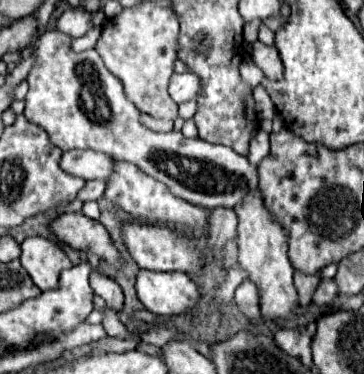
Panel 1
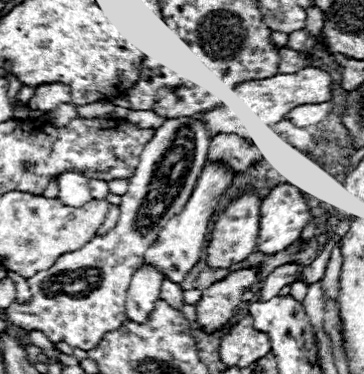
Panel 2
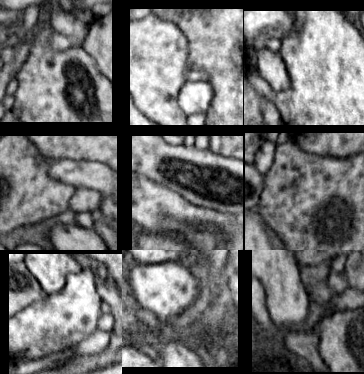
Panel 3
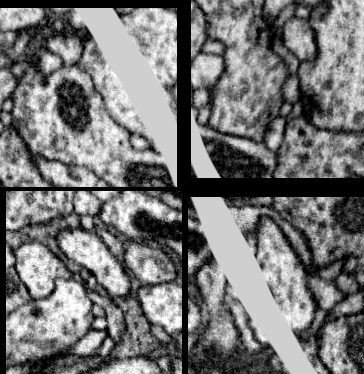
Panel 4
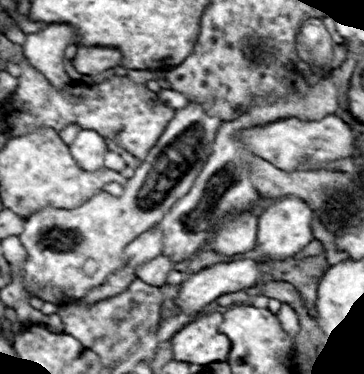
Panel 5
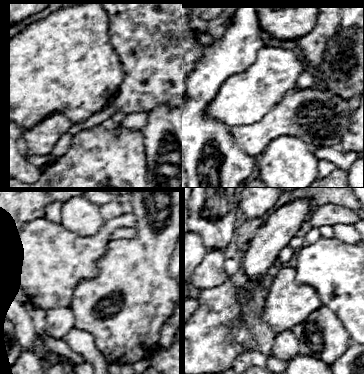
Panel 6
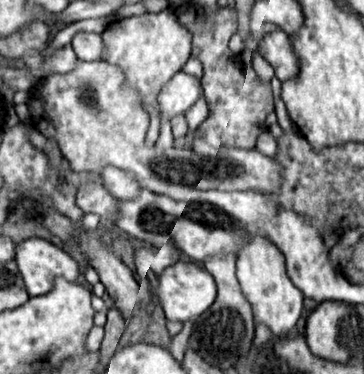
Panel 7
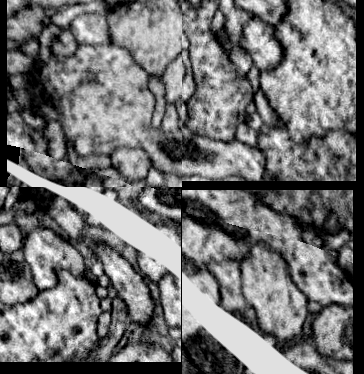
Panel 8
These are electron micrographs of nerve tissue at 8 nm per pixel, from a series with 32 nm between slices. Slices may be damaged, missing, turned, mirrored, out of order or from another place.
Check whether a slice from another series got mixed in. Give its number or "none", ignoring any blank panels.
none

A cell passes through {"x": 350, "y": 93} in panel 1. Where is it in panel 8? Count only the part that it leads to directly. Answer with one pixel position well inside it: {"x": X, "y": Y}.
{"x": 323, "y": 84}

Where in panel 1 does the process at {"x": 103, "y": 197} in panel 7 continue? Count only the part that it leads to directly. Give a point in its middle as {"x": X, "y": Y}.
{"x": 93, "y": 189}

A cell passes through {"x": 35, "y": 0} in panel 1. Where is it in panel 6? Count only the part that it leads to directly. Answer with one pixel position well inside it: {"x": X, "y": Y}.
{"x": 29, "y": 373}

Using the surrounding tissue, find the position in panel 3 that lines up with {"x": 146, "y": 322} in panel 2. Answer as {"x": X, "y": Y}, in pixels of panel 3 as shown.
{"x": 50, "y": 180}

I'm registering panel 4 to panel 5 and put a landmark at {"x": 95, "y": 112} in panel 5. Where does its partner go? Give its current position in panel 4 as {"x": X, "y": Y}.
{"x": 244, "y": 61}

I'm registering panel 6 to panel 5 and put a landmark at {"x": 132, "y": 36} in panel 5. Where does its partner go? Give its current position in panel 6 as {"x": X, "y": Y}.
{"x": 63, "y": 96}

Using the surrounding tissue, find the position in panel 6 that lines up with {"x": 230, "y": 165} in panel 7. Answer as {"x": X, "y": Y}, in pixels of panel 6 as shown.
{"x": 165, "y": 151}

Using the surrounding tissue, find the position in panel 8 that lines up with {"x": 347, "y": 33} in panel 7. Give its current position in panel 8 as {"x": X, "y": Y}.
{"x": 331, "y": 20}

